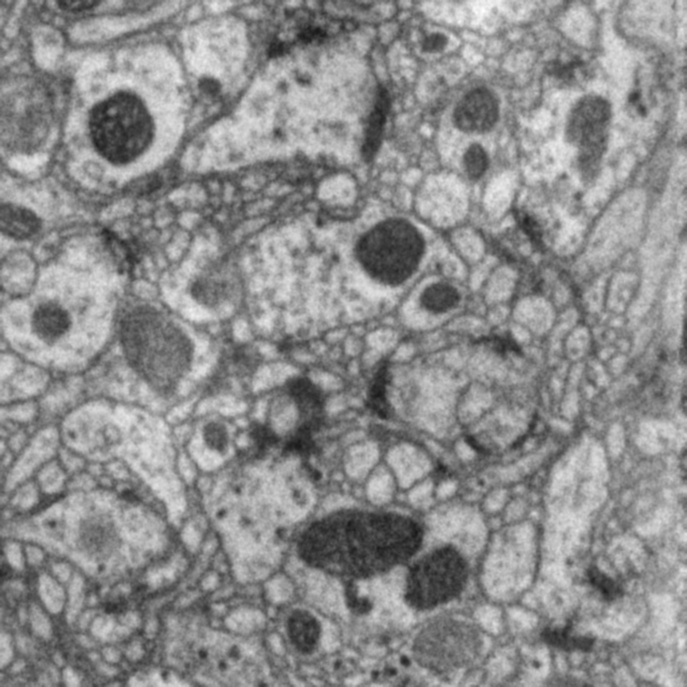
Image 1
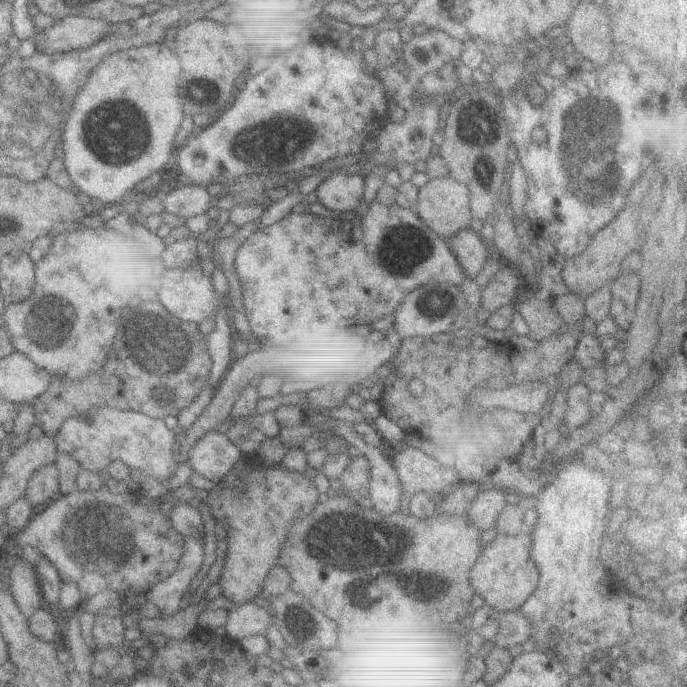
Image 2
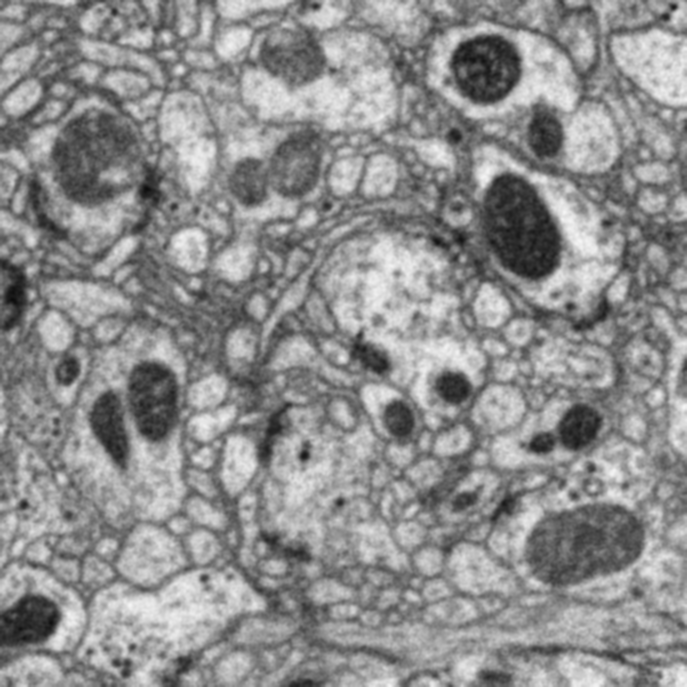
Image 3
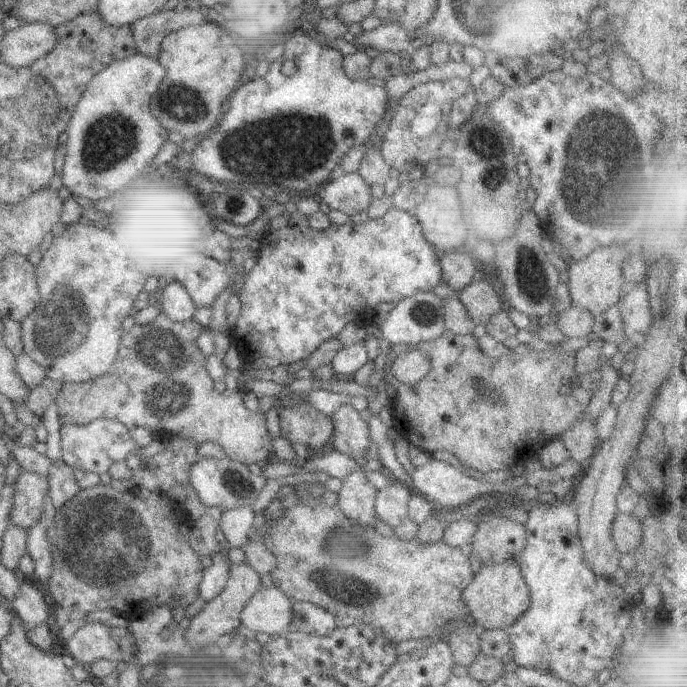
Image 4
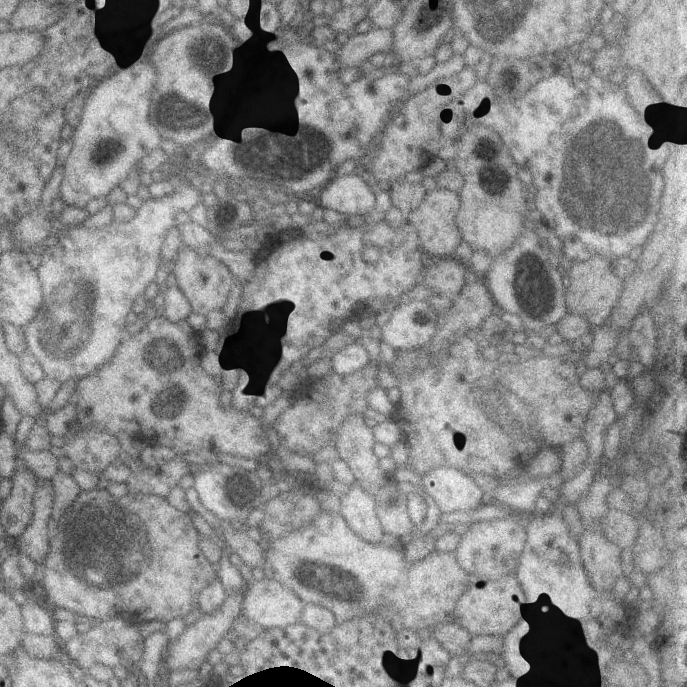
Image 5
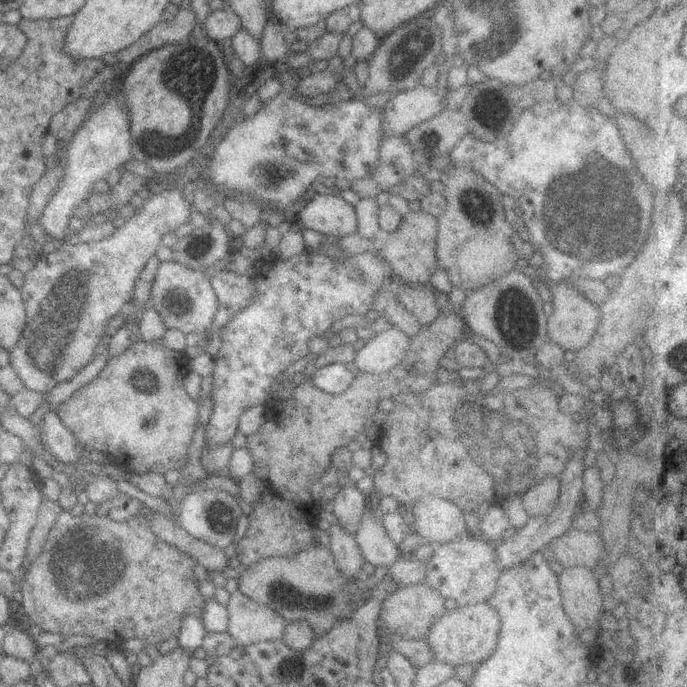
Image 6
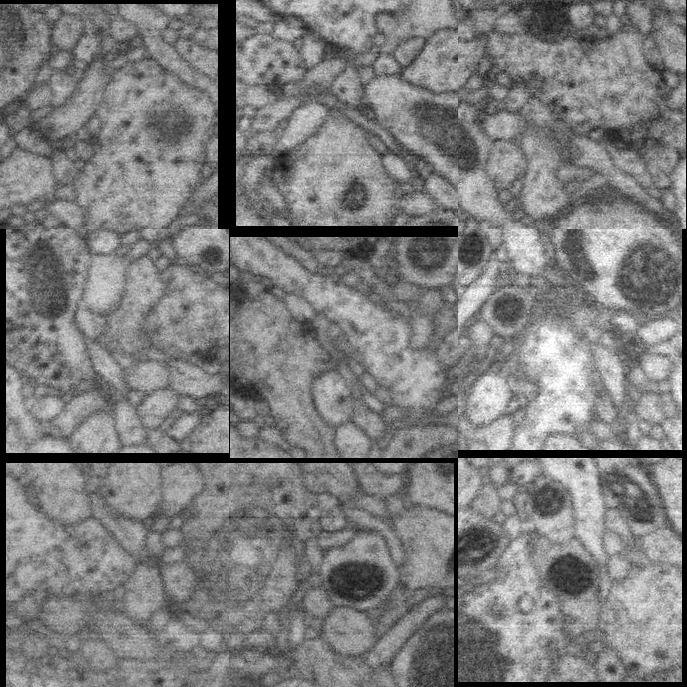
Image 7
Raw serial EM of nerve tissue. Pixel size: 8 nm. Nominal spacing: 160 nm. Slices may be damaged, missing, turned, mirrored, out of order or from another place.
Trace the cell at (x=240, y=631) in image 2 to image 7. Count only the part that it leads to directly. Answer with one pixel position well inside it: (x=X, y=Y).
(x=106, y=271)

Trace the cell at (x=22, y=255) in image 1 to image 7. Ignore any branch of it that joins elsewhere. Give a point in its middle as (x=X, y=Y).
(x=449, y=59)

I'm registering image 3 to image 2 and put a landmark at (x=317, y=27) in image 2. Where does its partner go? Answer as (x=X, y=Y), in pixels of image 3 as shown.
(x=644, y=239)

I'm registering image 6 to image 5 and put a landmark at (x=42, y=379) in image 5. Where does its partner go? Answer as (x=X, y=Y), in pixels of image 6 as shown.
(x=22, y=395)

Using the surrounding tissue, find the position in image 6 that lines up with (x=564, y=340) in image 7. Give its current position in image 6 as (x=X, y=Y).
(x=264, y=151)

